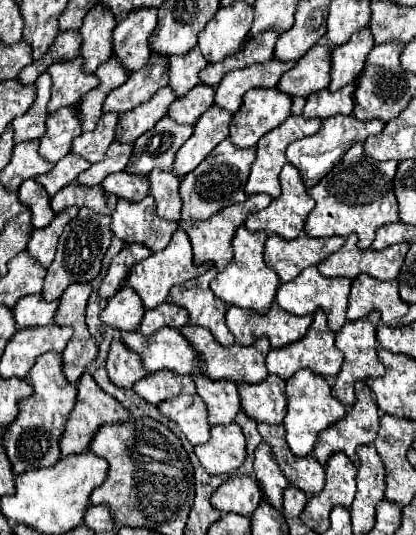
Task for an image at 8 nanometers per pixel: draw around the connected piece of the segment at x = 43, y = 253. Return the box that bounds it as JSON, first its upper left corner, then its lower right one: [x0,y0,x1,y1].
[26,207,78,267]

